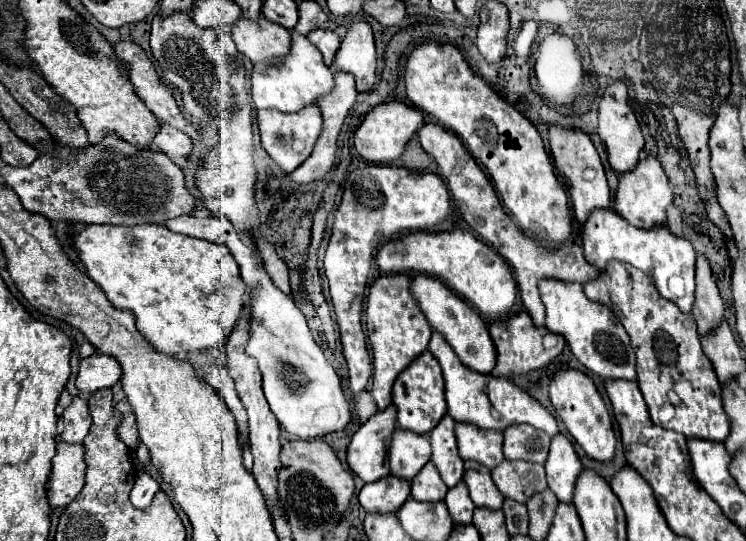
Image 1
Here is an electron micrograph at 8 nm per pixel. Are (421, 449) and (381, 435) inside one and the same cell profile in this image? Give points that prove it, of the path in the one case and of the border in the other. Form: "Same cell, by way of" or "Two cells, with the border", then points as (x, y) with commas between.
Two cells, with the border (390, 473), (390, 464), (388, 463), (388, 451), (392, 442), (393, 432), (395, 432), (397, 426)

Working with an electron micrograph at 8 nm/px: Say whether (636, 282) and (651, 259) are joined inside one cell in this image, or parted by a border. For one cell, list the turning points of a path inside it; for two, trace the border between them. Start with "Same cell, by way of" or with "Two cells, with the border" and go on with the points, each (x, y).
Two cells, with the border (600, 272), (606, 271), (611, 262), (625, 263), (638, 268), (652, 279), (652, 285), (656, 288), (661, 298), (675, 303), (681, 312), (692, 313)

